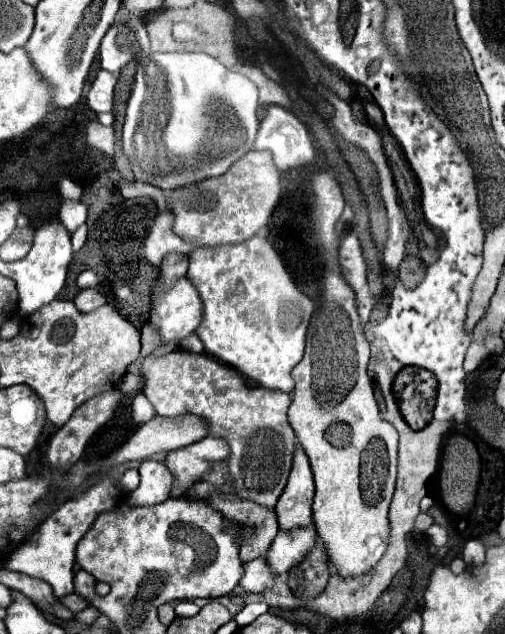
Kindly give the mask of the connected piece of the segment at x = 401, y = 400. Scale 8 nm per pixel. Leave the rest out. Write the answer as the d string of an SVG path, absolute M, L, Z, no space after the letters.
M406 366L398 372L392 390L408 426L422 430L432 420L438 392L436 376L424 368Z

